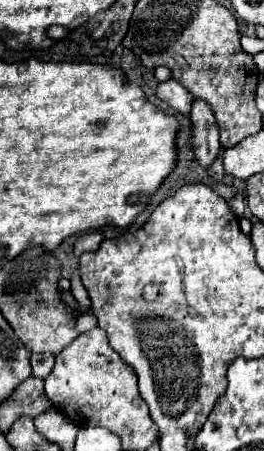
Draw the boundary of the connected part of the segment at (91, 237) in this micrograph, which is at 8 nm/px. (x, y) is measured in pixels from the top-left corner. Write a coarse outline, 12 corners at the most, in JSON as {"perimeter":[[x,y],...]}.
{"perimeter":[[84,234],[74,244],[74,256],[98,248],[103,235]]}

